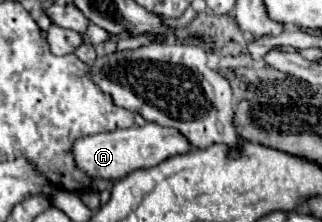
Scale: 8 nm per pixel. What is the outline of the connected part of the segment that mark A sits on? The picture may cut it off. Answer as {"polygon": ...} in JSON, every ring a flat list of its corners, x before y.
{"polygon":[[152,122,144,126,132,126,132,128,106,132,106,134,86,136,76,140,72,146,78,168,92,178,104,178,104,180,110,180,110,178,120,180,134,170,152,168,166,158,172,158,176,154,186,154,190,150,192,150,192,144,188,144,188,138,182,132,176,132,176,128,166,128]]}

